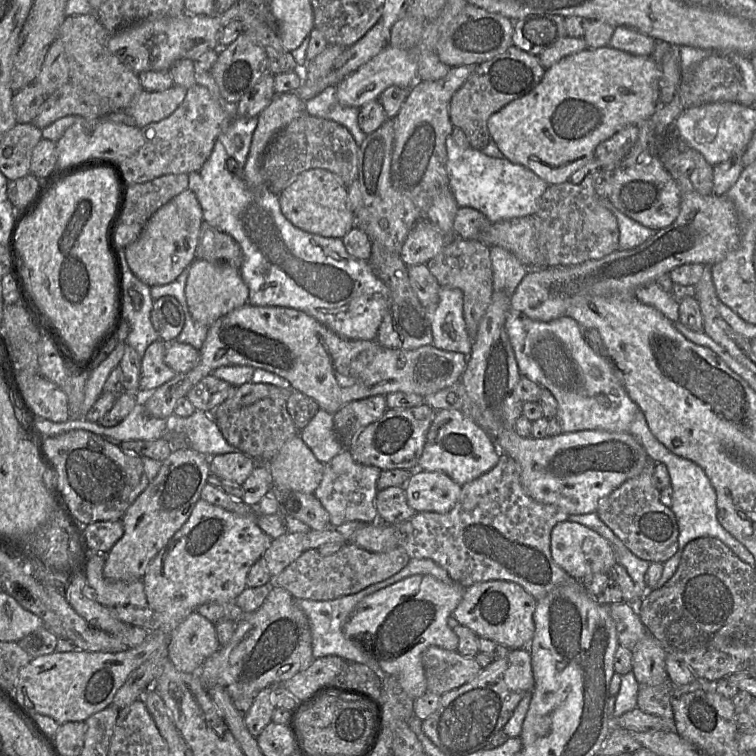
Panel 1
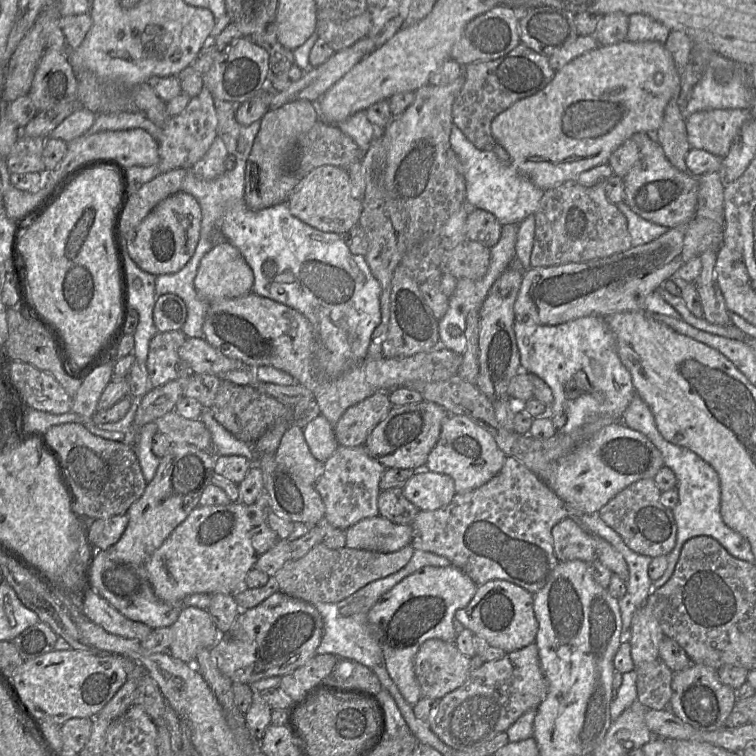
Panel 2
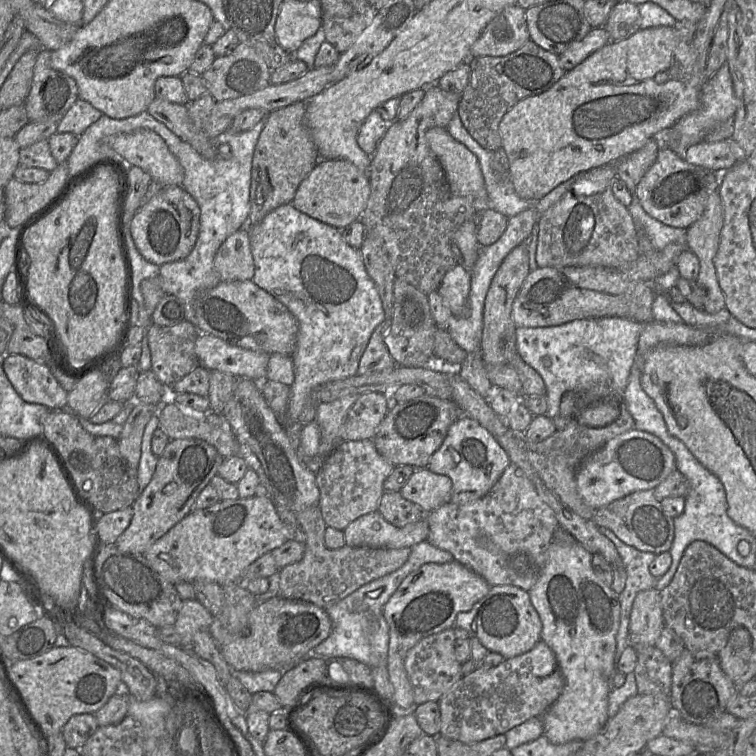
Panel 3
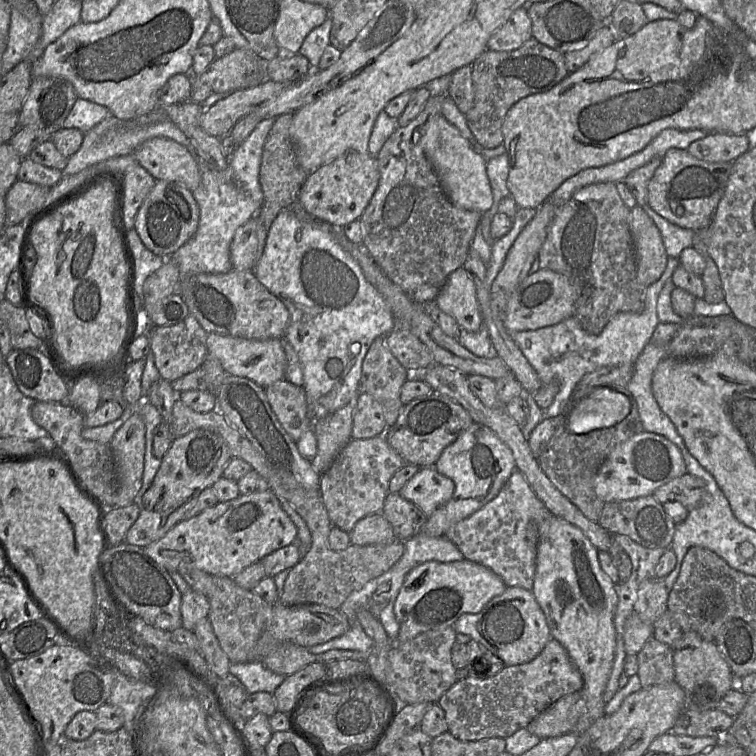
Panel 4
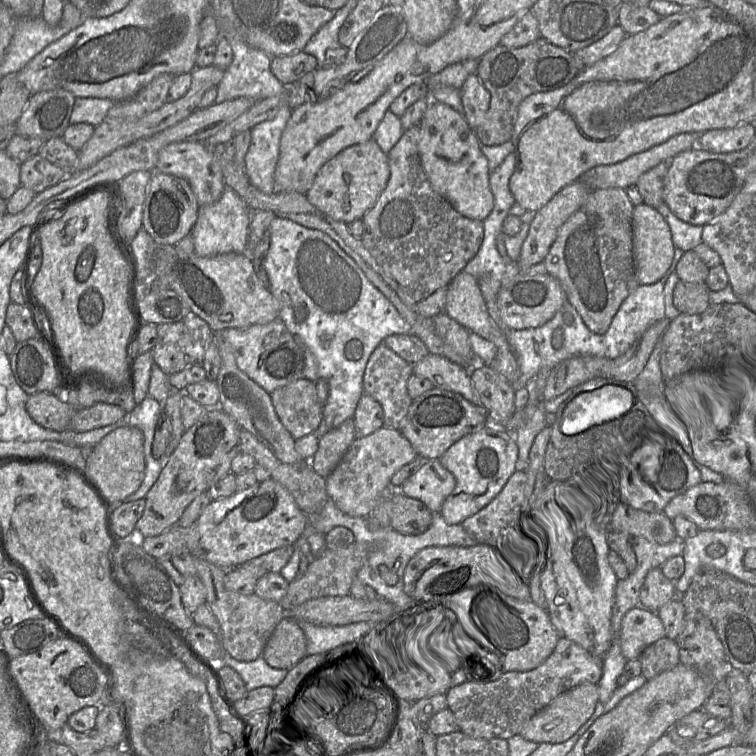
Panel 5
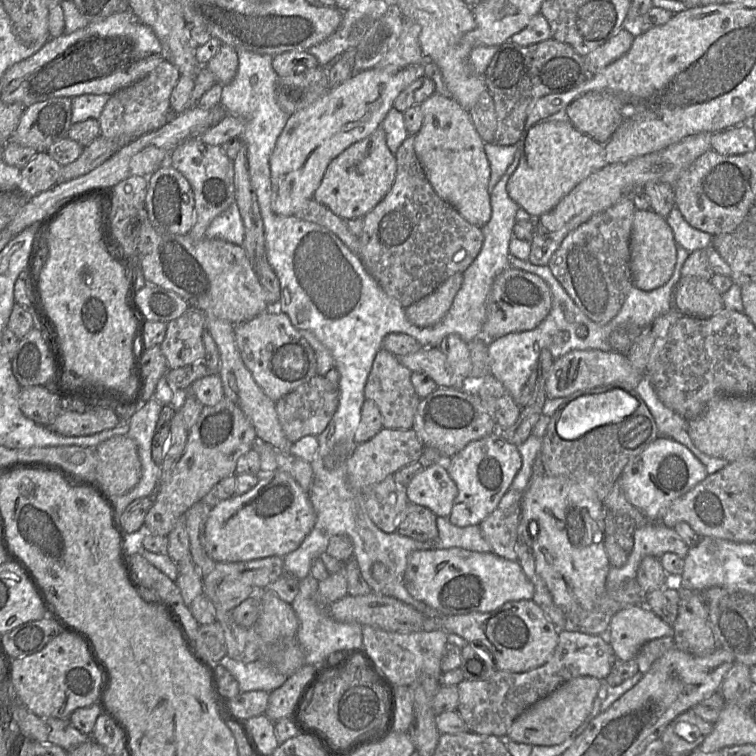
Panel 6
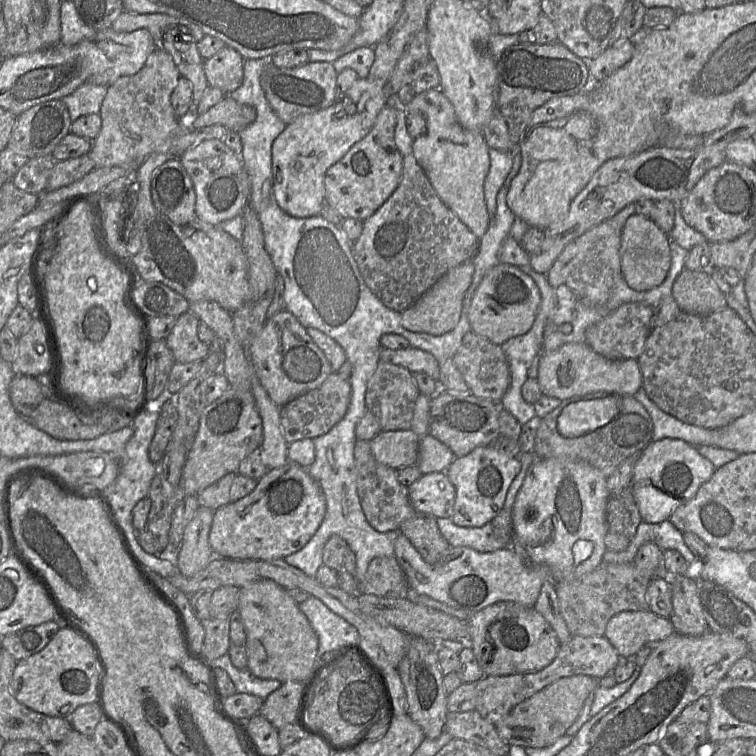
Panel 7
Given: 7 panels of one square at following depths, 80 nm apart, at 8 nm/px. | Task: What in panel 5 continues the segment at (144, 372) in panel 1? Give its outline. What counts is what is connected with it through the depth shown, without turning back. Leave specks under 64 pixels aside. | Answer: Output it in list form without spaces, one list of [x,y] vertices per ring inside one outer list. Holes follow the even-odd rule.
[[[191,311],[178,322],[157,325],[157,342],[152,349],[154,363],[168,376],[192,365],[202,365],[213,333]]]

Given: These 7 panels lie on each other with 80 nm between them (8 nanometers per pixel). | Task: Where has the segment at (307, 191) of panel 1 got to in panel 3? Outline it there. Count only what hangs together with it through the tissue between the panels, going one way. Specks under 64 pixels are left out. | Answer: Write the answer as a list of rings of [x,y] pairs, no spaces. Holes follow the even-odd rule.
[[[320,160],[298,186],[291,204],[307,216],[340,230],[361,218],[370,191],[368,172],[349,160]]]

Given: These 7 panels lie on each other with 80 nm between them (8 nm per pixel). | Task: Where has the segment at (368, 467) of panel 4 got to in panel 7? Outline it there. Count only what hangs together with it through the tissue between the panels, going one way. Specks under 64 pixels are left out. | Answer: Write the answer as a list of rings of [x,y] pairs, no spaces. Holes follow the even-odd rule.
[[[412,430],[380,432],[370,441],[377,462],[394,470],[417,465],[421,437]]]

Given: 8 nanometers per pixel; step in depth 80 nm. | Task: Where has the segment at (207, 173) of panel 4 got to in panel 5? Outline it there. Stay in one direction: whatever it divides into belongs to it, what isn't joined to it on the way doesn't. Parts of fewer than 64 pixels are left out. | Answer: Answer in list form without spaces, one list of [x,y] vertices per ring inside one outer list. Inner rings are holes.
[[[281,105],[274,117],[266,119],[250,129],[251,139],[244,158],[244,172],[249,182],[257,190],[263,188],[269,194],[275,193],[274,170],[279,155],[280,138],[291,113],[291,108]],[[226,188],[214,203],[199,206],[197,220],[190,231],[194,254],[211,257],[226,253],[247,253],[249,224],[252,210],[233,190]]]

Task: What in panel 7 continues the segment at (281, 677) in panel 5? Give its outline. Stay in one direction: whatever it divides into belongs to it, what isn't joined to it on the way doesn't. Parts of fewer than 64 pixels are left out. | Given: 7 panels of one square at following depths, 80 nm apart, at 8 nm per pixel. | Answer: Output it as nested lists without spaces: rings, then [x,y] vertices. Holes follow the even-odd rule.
[[[228,653],[212,660],[212,663],[214,666],[220,667],[227,672],[237,690],[237,693],[251,694],[261,699],[265,699],[282,684],[282,682],[275,679],[261,679],[255,677],[247,668],[236,668],[232,664]]]

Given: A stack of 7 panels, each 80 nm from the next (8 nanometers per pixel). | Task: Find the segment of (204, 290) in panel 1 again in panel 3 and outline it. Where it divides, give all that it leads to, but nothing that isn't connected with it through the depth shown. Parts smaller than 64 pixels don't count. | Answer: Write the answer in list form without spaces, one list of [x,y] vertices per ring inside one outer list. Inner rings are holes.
[[[247,224],[222,243],[214,257],[214,268],[221,281],[246,281],[254,277]]]

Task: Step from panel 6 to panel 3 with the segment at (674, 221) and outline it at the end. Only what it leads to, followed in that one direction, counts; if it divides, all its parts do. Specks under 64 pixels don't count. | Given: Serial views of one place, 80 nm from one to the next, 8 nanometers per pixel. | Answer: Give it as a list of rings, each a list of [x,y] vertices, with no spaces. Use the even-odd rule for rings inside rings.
[[[636,200],[627,209],[636,228],[645,230],[656,250],[662,250],[671,243],[686,244],[686,229],[671,227],[654,219]]]

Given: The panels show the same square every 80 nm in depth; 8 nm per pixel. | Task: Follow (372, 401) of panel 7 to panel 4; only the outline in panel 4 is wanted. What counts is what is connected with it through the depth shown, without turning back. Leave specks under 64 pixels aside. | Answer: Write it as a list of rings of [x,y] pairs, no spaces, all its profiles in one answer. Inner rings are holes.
[[[379,336],[372,342],[363,360],[359,391],[370,394],[381,404],[387,427],[395,424],[404,406],[400,399],[400,391],[410,374],[387,348],[384,336]]]

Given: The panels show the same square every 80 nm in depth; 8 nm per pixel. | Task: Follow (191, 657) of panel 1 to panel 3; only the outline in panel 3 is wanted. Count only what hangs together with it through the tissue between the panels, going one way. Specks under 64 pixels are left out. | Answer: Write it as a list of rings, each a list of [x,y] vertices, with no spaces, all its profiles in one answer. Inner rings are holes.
[[[184,600],[174,624],[181,636],[181,646],[191,647],[194,635],[200,630],[209,630],[213,621],[210,612],[197,600]]]

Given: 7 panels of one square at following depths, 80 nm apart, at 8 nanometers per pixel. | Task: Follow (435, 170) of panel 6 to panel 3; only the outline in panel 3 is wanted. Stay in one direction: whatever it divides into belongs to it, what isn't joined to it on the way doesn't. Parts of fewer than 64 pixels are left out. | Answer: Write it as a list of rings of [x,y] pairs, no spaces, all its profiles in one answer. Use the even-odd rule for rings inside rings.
[[[432,127],[425,133],[431,151],[439,160],[451,192],[472,198],[477,210],[488,209],[488,198],[478,158],[454,139],[447,128]]]

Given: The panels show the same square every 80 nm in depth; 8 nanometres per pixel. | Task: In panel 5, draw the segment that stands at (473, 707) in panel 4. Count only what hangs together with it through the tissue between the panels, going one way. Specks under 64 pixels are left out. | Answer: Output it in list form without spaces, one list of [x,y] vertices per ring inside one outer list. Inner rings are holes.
[[[559,634],[552,654],[533,670],[502,670],[489,681],[464,679],[452,683],[446,692],[447,708],[455,717],[458,731],[472,738],[507,740],[519,734],[532,716],[560,694],[583,683],[597,684],[603,674],[603,660]]]

